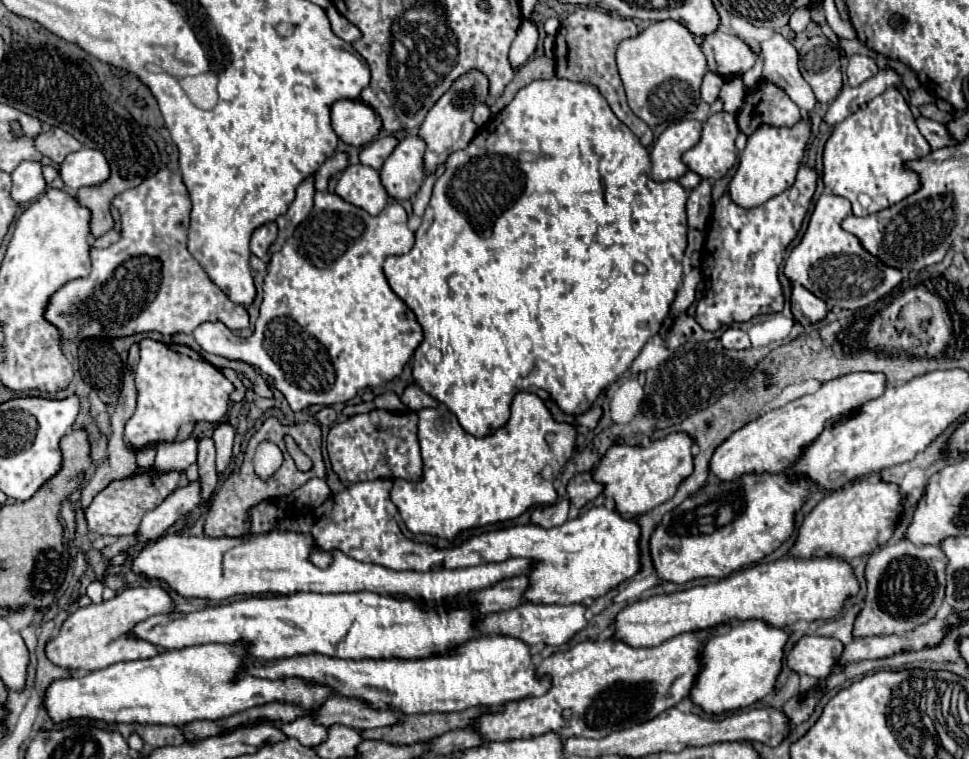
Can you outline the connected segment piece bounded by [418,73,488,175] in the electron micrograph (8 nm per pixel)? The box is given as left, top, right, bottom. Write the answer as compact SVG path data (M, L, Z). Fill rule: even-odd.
M468 73L466 77L460 77L450 91L428 111L428 115L424 117L418 137L426 143L426 153L424 153L424 171L426 175L432 175L438 165L442 165L446 161L446 157L458 149L464 149L472 137L476 135L478 125L472 121L472 111L474 111L474 103L478 101L486 101L486 93L488 93L488 81L486 77L482 77L482 73Z

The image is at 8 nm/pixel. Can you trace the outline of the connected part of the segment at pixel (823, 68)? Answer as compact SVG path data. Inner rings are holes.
M810 37L800 49L800 73L812 87L818 103L832 103L842 91L840 55L824 37Z

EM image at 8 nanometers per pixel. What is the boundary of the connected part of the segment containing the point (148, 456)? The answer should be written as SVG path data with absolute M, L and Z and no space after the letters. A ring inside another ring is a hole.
M150 447L150 449L142 449L142 451L136 451L136 461L138 461L138 465L150 469L152 463L154 463L154 453L156 453L154 447Z

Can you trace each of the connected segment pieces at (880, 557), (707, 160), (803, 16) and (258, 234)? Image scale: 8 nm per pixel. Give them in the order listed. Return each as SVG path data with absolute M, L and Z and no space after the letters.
M902 539L872 553L866 565L868 593L862 613L854 623L854 637L882 635L882 633L908 633L914 625L922 625L936 615L944 601L948 557L938 545L914 545Z
M720 111L708 117L702 139L682 155L682 161L704 179L722 179L736 163L734 139L740 133L736 117Z
M806 7L796 9L796 11L792 13L792 17L790 17L790 27L792 27L796 33L804 31L808 23L810 23L810 11L808 11Z
M266 223L262 227L258 227L254 233L252 233L252 239L250 239L250 251L260 257L262 261L268 259L268 249L272 247L272 243L276 241L278 237L278 227L276 223Z

